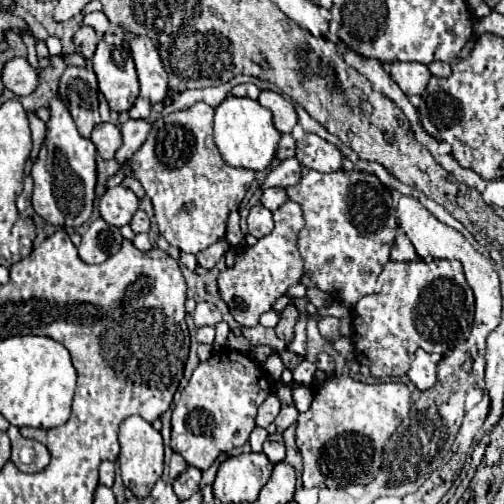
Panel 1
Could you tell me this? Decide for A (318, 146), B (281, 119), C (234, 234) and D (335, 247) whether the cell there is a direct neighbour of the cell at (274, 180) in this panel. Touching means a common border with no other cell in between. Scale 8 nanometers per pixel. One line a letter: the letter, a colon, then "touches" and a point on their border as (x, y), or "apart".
A: touches (298, 160)
B: apart
C: apart
D: touches (295, 183)

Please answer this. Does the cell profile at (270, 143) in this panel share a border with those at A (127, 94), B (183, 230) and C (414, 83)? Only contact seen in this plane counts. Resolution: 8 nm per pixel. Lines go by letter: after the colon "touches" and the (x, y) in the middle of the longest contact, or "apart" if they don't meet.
A: apart
B: touches (219, 149)
C: apart

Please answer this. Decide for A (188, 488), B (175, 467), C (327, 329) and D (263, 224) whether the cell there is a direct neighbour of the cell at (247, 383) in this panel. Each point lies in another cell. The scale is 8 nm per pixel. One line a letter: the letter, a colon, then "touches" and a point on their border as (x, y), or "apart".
A: touches (196, 467)
B: touches (182, 456)
C: apart
D: apart

